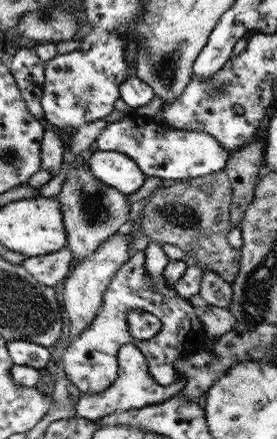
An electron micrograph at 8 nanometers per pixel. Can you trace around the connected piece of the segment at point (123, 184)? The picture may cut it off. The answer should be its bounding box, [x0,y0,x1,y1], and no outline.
[87,149,145,195]

